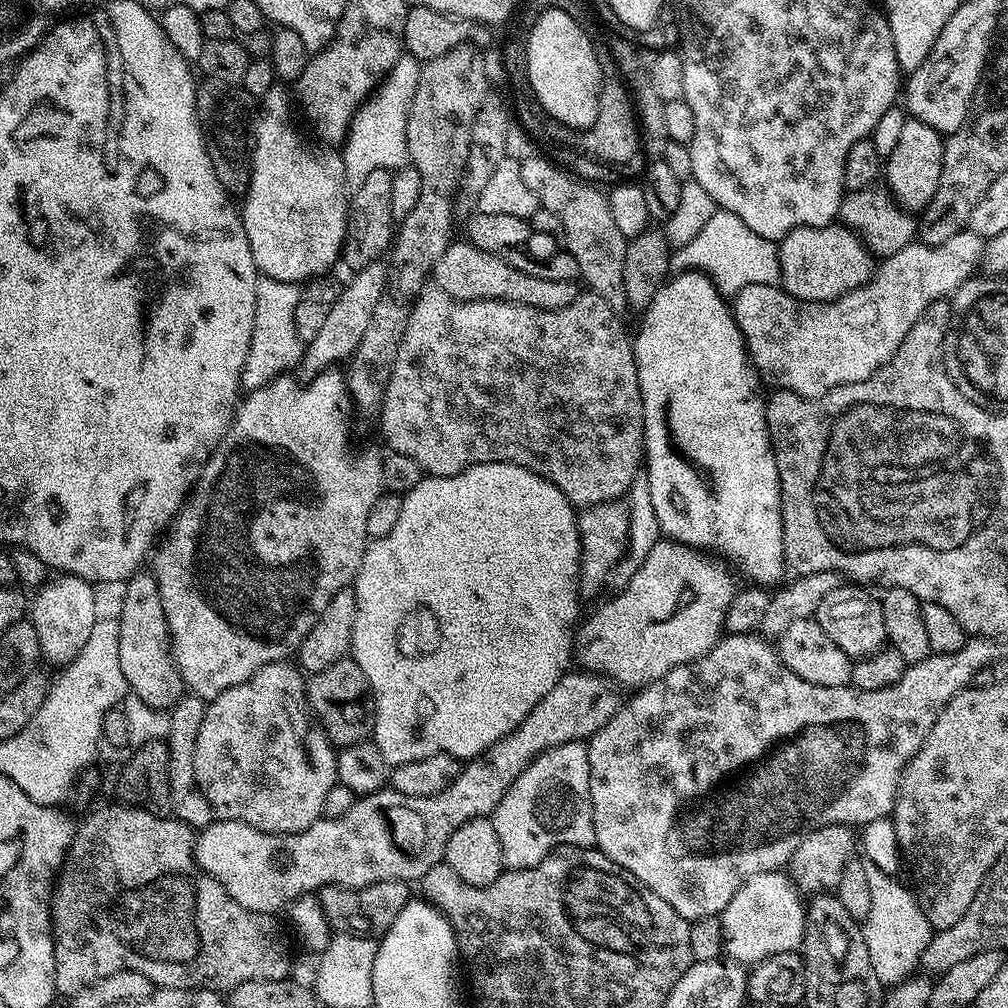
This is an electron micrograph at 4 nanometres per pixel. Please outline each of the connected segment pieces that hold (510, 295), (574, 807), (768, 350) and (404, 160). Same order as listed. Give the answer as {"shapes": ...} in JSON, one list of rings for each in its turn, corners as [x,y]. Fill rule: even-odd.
{"shapes":[[[[453,242],[438,258],[434,269],[435,287],[446,290],[455,300],[465,302],[487,302],[490,300],[509,300],[511,304],[525,304],[531,308],[561,308],[578,295],[577,281],[554,282],[554,278],[538,278],[534,274],[526,274],[510,262],[490,254],[486,250],[478,250],[478,246],[467,242]]],[[[583,743],[563,744],[543,752],[506,790],[491,822],[502,842],[502,858],[508,868],[533,868],[553,848],[569,844],[591,848],[596,835],[592,825],[590,762]]],[[[971,230],[954,234],[950,242],[938,246],[913,242],[898,250],[898,254],[883,257],[872,278],[861,288],[852,288],[844,296],[826,304],[796,300],[776,284],[751,284],[736,293],[731,301],[732,317],[742,334],[752,365],[765,385],[773,384],[771,387],[776,390],[818,398],[838,386],[862,382],[890,362],[898,346],[902,346],[902,338],[910,334],[910,326],[922,318],[925,310],[935,300],[951,297],[956,289],[972,279],[984,259],[984,242],[985,237]]],[[[401,55],[391,72],[381,80],[379,88],[356,109],[356,117],[348,127],[348,138],[342,145],[344,183],[349,189],[360,188],[373,170],[395,170],[409,163],[406,122],[421,67],[421,61],[413,56]]]]}

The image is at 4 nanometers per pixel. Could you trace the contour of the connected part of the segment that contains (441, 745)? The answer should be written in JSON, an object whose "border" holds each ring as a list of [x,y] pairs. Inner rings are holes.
{"border":[[[502,462],[479,464],[453,476],[428,476],[421,480],[418,486],[414,486],[414,490],[410,490],[404,496],[402,514],[398,517],[394,530],[390,530],[390,534],[369,543],[367,550],[364,551],[362,566],[354,581],[354,591],[358,602],[358,614],[354,618],[350,656],[351,659],[358,662],[358,666],[362,666],[362,674],[366,674],[366,682],[372,693],[374,705],[374,743],[378,746],[384,763],[395,766],[406,762],[418,762],[422,758],[430,758],[430,754],[438,754],[439,752],[445,752],[461,762],[467,762],[480,756],[490,746],[494,746],[494,742],[498,742],[503,736],[515,730],[522,722],[522,718],[526,718],[526,714],[530,714],[530,710],[534,710],[534,706],[538,702],[542,702],[542,698],[546,698],[546,694],[550,694],[550,690],[554,690],[554,686],[558,686],[558,682],[564,677],[565,672],[569,671],[570,665],[573,663],[574,637],[582,620],[582,615],[580,616],[580,603],[582,603],[580,594],[580,526],[577,509],[564,497],[562,490],[558,490],[558,486],[554,486],[548,480],[543,480],[541,476],[526,470],[522,466],[514,466],[513,464],[503,464]]]}

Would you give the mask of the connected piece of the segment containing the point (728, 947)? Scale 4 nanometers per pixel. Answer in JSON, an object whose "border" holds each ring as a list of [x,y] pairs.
{"border":[[[780,870],[763,872],[747,880],[738,890],[738,894],[734,894],[734,898],[730,898],[730,902],[719,917],[724,935],[723,951],[731,959],[745,966],[757,964],[767,956],[797,951],[804,943],[806,904],[801,893],[797,892],[795,884],[792,883],[792,877]]]}

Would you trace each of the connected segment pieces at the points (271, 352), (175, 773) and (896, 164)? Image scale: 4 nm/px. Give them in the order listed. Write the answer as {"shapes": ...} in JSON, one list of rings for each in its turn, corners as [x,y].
{"shapes":[[[[257,275],[256,301],[254,302],[254,330],[250,338],[250,350],[246,354],[244,369],[240,375],[241,389],[253,392],[279,376],[291,373],[299,365],[305,345],[294,330],[294,309],[298,307],[300,284],[275,280]]],[[[185,694],[167,713],[170,722],[166,743],[170,754],[171,815],[181,825],[192,830],[201,830],[211,824],[214,819],[210,802],[204,797],[202,790],[196,784],[196,775],[194,774],[194,746],[198,746],[198,730],[202,730],[205,707],[206,701],[201,696]]],[[[905,119],[894,150],[890,150],[882,164],[883,179],[888,179],[886,187],[900,207],[916,214],[928,205],[930,198],[934,198],[934,190],[938,190],[938,178],[942,178],[944,141],[945,137],[938,130],[926,126],[926,122]]]]}

